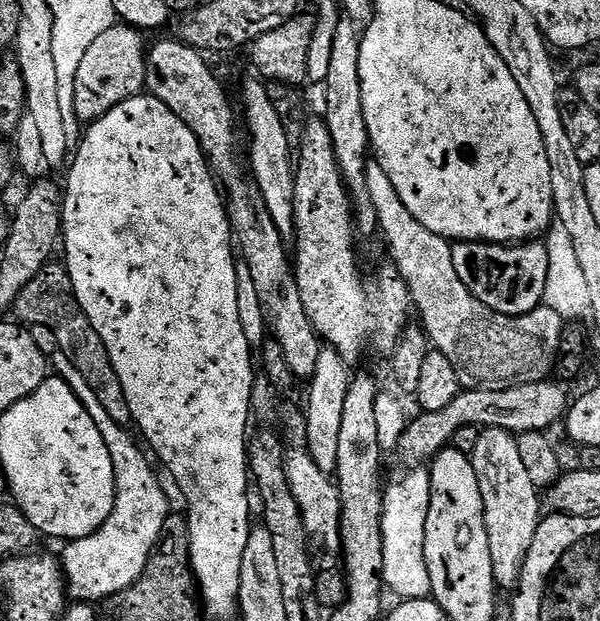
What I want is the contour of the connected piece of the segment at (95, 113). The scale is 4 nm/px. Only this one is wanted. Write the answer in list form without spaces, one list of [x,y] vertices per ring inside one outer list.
[[[116,23],[105,35],[93,42],[93,47],[85,51],[81,67],[77,70],[75,84],[75,115],[80,122],[90,123],[101,119],[113,107],[125,103],[130,97],[140,96],[147,83],[148,42],[143,42],[144,34],[132,29],[126,23]]]

